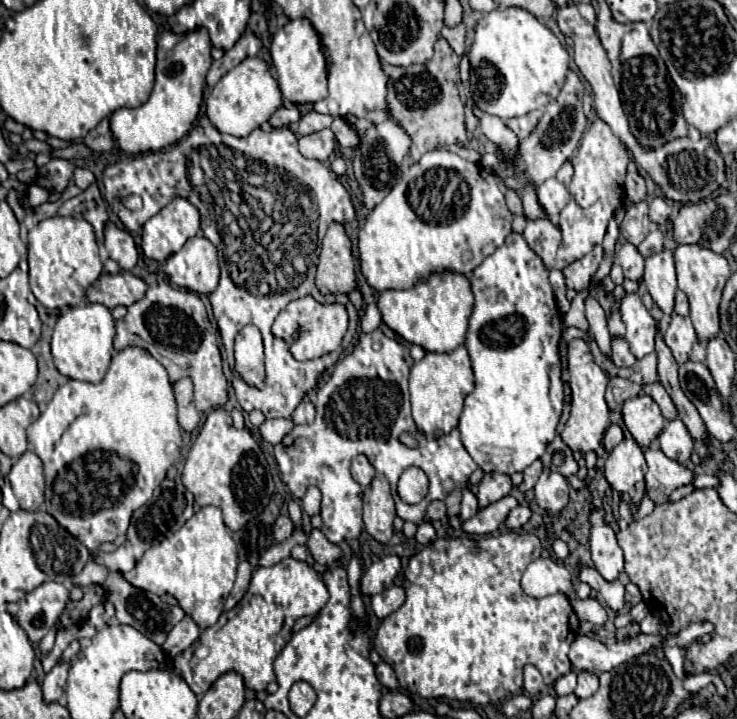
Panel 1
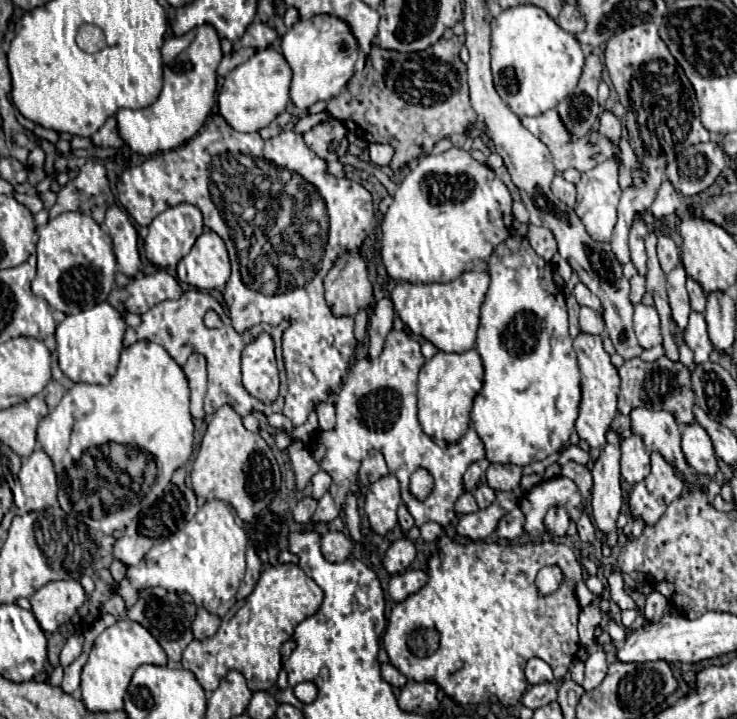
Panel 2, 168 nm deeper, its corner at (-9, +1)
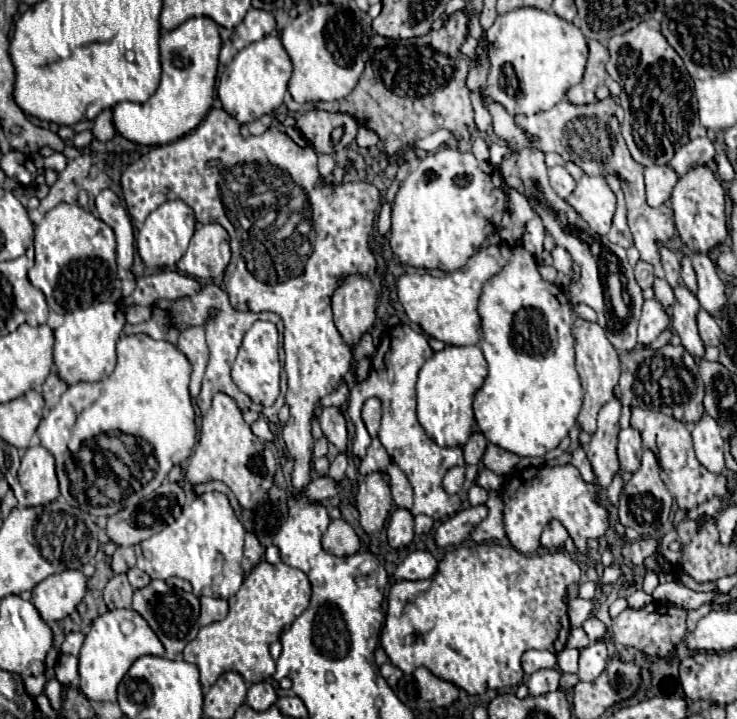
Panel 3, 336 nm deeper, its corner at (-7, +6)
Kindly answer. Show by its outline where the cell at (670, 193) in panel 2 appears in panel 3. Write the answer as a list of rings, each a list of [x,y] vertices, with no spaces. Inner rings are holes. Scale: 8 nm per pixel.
[[[649,166],[649,168],[645,168],[647,204],[649,206],[667,204],[677,180],[679,180],[679,176],[669,166]]]

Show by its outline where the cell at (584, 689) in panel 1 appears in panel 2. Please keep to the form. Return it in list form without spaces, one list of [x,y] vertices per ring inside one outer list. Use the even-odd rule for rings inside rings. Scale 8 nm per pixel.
[[[599,649],[599,651],[593,651],[587,661],[585,661],[585,681],[583,681],[583,689],[585,691],[591,691],[595,689],[597,685],[601,685],[603,677],[607,675],[607,661],[605,661],[605,653]]]

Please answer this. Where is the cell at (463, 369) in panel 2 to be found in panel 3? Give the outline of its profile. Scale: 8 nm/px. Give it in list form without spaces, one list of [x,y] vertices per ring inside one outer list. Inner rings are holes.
[[[445,346],[441,352],[435,352],[419,370],[417,378],[417,418],[429,438],[435,440],[437,432],[443,434],[445,446],[463,446],[471,436],[473,424],[473,396],[481,388],[487,376],[487,362],[479,346]]]

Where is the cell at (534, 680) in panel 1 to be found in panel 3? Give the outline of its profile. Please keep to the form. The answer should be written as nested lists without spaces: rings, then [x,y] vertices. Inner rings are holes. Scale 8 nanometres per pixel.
[[[527,650],[521,658],[521,666],[527,676],[543,668],[557,668],[557,656],[547,650]]]

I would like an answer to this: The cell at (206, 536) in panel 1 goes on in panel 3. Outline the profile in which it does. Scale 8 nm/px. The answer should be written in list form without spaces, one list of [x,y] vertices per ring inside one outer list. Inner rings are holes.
[[[207,492],[185,506],[175,524],[166,524],[159,534],[135,546],[137,568],[147,572],[153,580],[183,578],[191,582],[195,596],[227,600],[237,594],[245,577],[241,570],[245,534],[227,496],[221,492]]]

